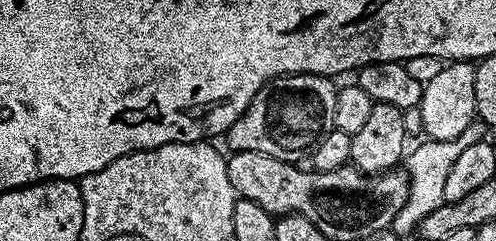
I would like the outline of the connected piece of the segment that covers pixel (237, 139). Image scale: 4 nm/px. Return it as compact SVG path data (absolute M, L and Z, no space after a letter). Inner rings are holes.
M290 73L283 77L276 77L268 81L261 90L254 95L251 103L235 119L233 126L229 128L227 140L229 149L234 153L239 151L259 151L263 155L271 155L280 161L294 163L301 156L308 154L317 146L318 141L324 139L326 133L333 128L335 119L335 99L338 86L330 78L320 77L314 73Z

